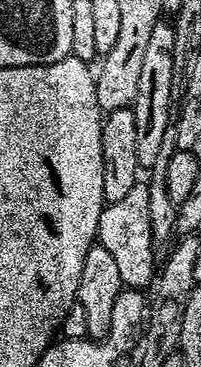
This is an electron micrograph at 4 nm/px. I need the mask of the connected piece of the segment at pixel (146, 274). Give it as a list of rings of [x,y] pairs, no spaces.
[[[138,184],[117,203],[106,203],[101,212],[98,245],[114,257],[118,267],[118,275],[124,287],[132,290],[143,290],[150,287],[157,277],[157,243],[151,227],[149,214],[149,188],[146,184]]]

